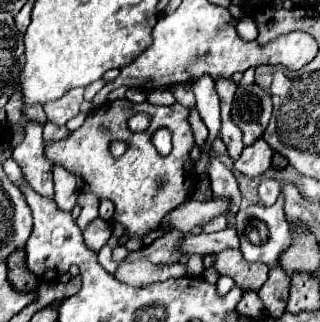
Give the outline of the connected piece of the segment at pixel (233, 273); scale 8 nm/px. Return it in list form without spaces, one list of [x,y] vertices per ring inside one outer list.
[[[234,248],[218,252],[214,268],[218,274],[230,276],[242,290],[254,290],[254,292],[258,292],[264,282],[266,274],[262,272],[268,272],[268,266],[264,262],[246,262],[240,250]]]

